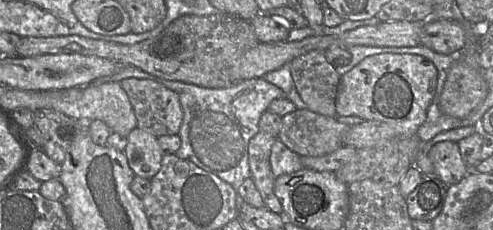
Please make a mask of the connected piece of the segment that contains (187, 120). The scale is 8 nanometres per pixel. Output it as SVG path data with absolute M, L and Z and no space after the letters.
M289 64L268 72L263 78L237 82L227 88L205 88L175 80L165 80L134 66L123 66L117 73L96 79L91 84L121 82L126 78L149 79L159 82L176 92L183 110L179 131L181 146L175 153L179 158L190 160L201 169L211 173L233 187L238 187L250 176L248 145L259 131L262 114L269 104L284 98L294 88Z

